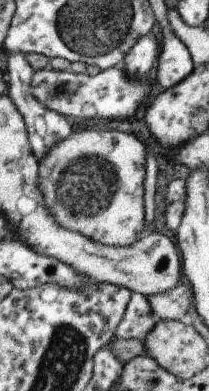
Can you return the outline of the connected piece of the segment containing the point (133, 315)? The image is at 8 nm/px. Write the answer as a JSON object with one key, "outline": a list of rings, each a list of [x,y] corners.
{"outline":[[[132,293],[124,316],[116,328],[114,339],[136,339],[144,341],[148,332],[156,326],[158,318],[152,314],[152,308],[143,294]]]}

